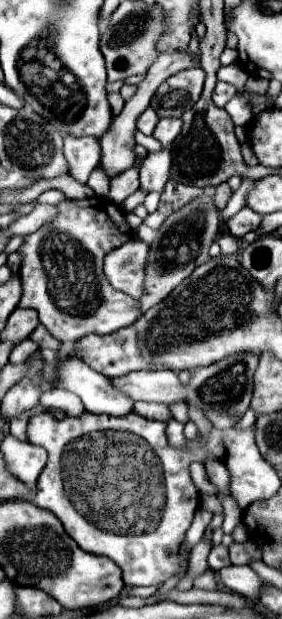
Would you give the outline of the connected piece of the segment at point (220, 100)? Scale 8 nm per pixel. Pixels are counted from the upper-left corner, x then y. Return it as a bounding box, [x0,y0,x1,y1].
[212,81,237,109]

